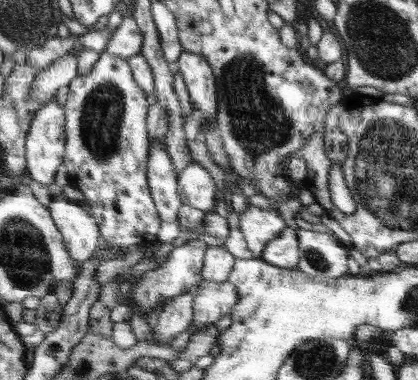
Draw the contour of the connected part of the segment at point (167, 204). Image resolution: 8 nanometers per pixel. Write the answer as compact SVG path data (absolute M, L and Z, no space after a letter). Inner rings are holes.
M164 140L150 142L147 179L159 218L165 222L177 222L182 200L177 185L178 176L169 159Z

